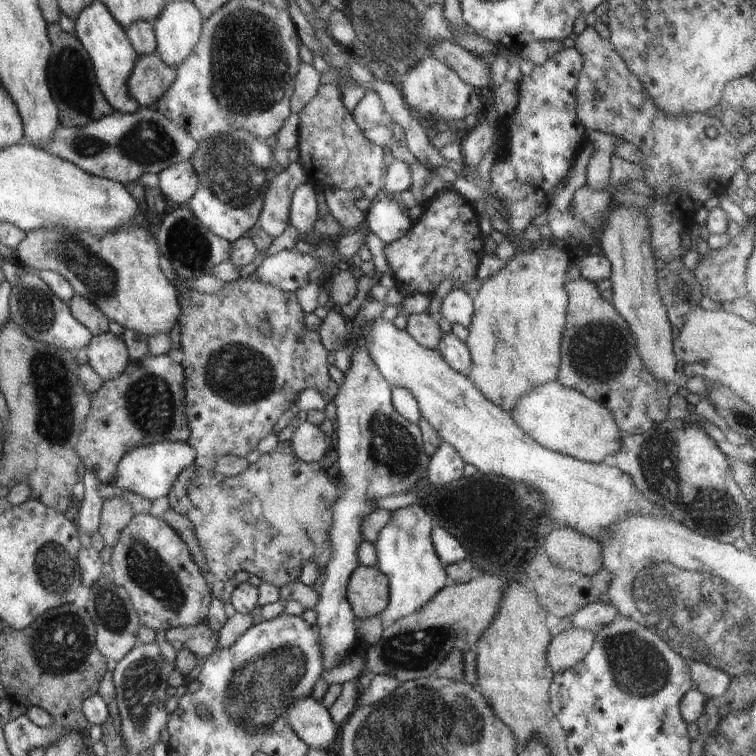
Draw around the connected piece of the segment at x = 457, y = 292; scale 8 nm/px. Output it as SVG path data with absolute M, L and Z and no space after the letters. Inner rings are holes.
M462 288L452 289L441 302L441 316L450 324L469 328L474 314L474 300Z

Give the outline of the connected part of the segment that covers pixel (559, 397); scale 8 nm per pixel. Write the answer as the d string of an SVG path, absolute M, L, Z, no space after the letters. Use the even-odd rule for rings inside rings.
M558 379L548 384L538 384L536 388L525 392L511 416L524 434L531 436L544 448L578 460L602 463L605 457L616 454L622 444L622 433L612 412L577 390L564 388Z

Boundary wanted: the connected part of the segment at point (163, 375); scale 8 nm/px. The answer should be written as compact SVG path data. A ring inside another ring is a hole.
M149 354L142 360L129 361L120 376L103 381L102 388L92 395L90 412L84 420L84 430L76 444L76 452L82 460L85 470L94 472L94 476L102 482L102 485L108 484L108 482L114 482L118 463L128 450L164 440L187 442L190 429L188 428L186 407L184 371L180 363L175 362L168 354L158 356Z

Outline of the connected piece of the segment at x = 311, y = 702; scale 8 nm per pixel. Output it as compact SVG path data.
M312 695L292 702L286 708L286 720L309 748L330 751L336 740L337 726L332 722L328 709Z

